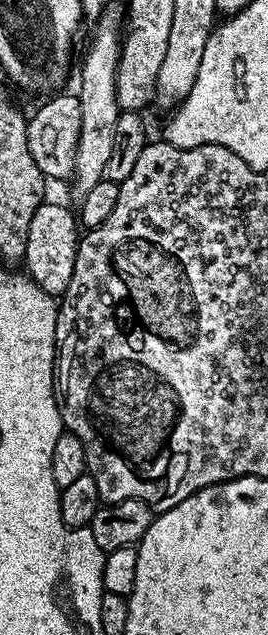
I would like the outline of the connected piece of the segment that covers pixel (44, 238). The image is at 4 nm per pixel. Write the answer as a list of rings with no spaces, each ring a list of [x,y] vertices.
[[[52,201],[41,203],[39,209],[35,209],[35,217],[31,217],[31,225],[27,229],[27,249],[23,267],[33,283],[43,289],[43,293],[54,297],[65,294],[75,273],[78,242],[79,219],[74,212],[72,215],[63,204]]]

